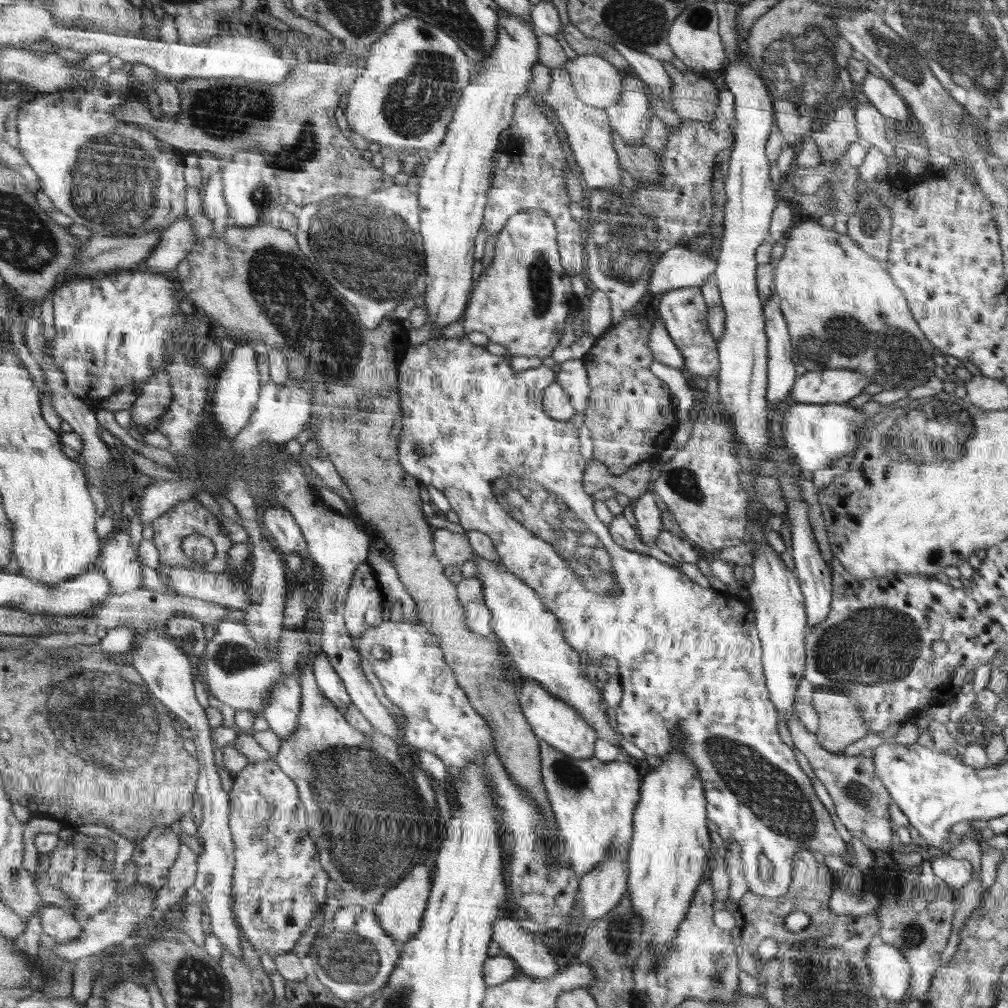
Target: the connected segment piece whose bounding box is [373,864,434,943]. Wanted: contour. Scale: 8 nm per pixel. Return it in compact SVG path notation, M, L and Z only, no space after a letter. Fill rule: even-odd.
M418 865L406 879L402 879L396 885L396 888L391 888L392 892L387 892L388 896L383 896L384 900L380 899L380 904L375 904L373 911L379 923L394 940L406 943L418 934L427 904L430 902L428 898L428 894L431 894L430 886L434 886L434 881L430 880L430 866Z

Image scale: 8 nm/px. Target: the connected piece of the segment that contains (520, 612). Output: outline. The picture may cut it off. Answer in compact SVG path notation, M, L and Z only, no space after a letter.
M477 555L471 559L476 563L476 576L485 586L486 604L494 616L493 633L507 648L508 656L514 662L514 670L519 676L538 681L552 696L576 708L588 724L595 728L598 737L609 740L622 754L624 749L619 748L618 734L608 726L606 714L600 708L600 692L582 676L580 658L564 638L559 618L546 607L535 590L519 580L514 573L506 572L505 568L494 564L494 561L484 560Z

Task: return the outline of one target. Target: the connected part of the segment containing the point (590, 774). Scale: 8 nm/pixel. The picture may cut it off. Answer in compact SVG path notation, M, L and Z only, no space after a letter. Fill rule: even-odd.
M541 739L539 749L543 783L559 825L558 831L564 838L570 868L582 876L616 853L628 861L634 830L633 814L640 796L640 776L634 766L621 757L610 762L593 756L577 759Z

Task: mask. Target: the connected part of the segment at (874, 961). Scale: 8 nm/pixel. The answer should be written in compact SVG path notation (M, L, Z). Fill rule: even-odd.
M886 943L868 946L863 959L870 970L875 993L884 996L888 1001L904 1003L911 970L899 949Z

